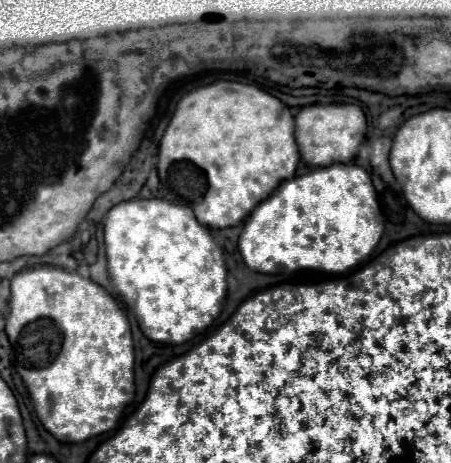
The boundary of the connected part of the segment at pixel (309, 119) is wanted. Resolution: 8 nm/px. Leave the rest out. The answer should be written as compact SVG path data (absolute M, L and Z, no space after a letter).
M307 105L295 115L295 139L301 159L307 165L323 167L331 163L351 163L365 139L367 121L357 105Z

